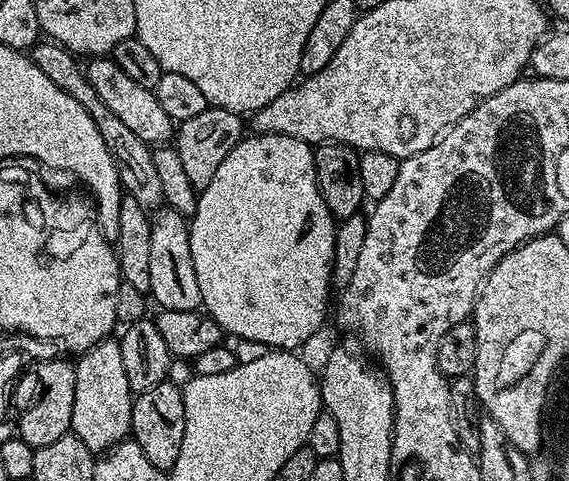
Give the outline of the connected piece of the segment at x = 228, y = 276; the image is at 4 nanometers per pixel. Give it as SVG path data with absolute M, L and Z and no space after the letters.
M257 132L243 137L241 142L228 152L228 157L216 168L208 188L200 191L196 212L189 219L190 243L192 244L192 265L196 268L196 281L200 283L200 296L205 313L211 314L227 334L235 334L246 342L259 342L262 348L273 348L283 352L294 352L302 346L322 326L326 318L326 301L332 298L330 284L330 269L332 268L332 248L334 247L334 232L336 220L328 212L328 204L324 204L322 193L318 190L316 168L314 167L314 152L311 143L296 140L287 134L260 134Z

